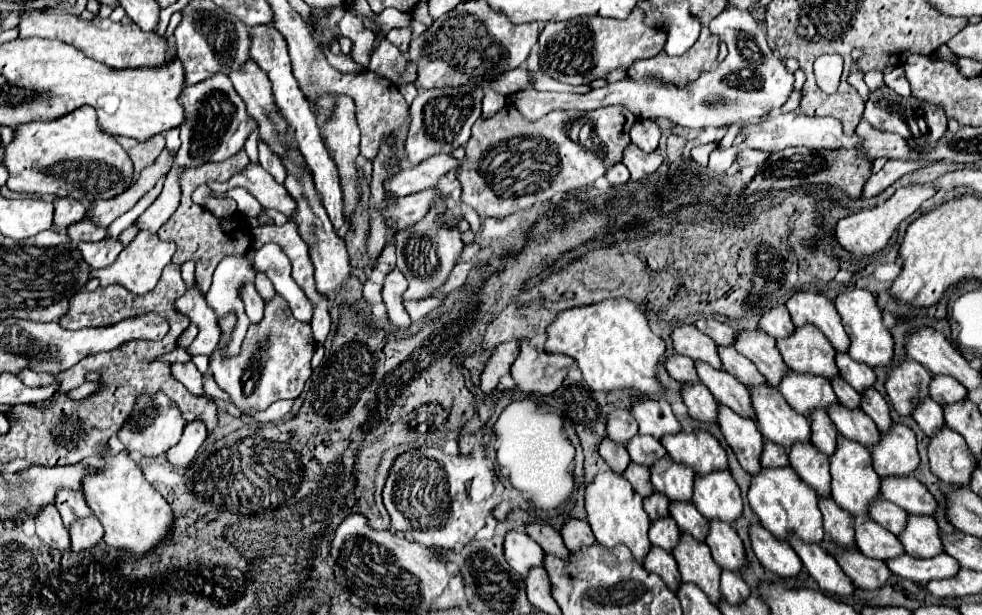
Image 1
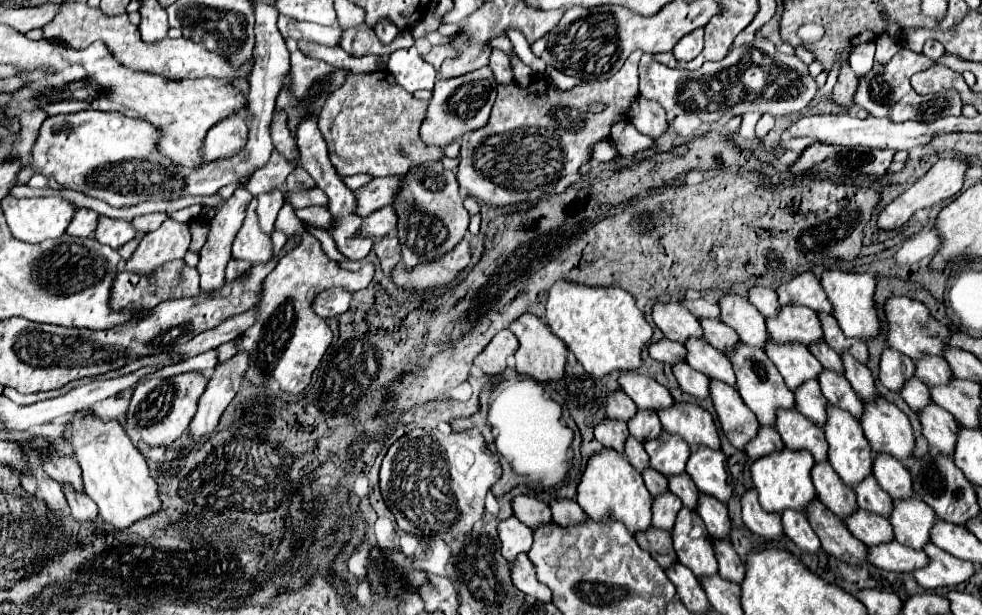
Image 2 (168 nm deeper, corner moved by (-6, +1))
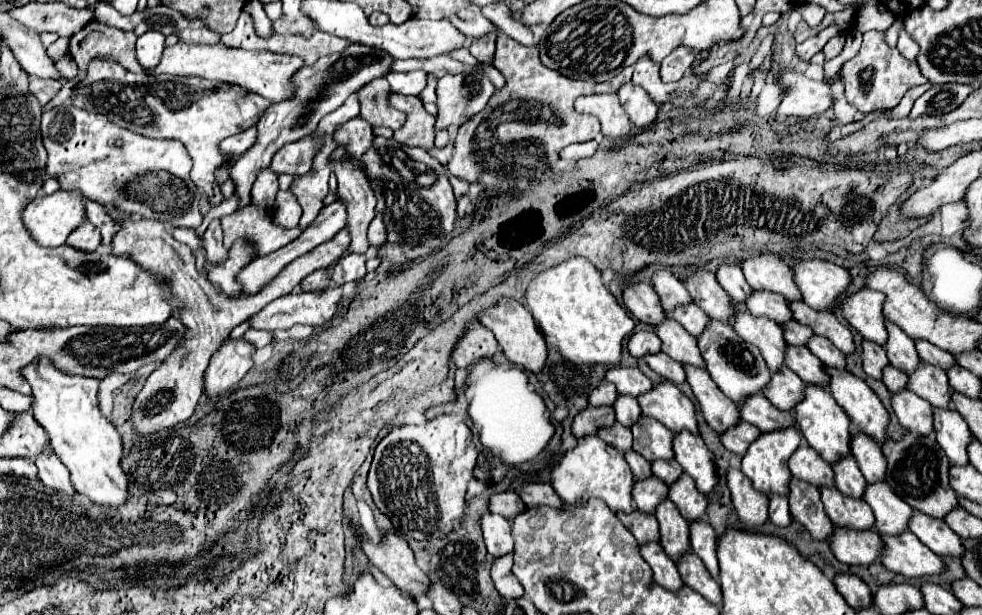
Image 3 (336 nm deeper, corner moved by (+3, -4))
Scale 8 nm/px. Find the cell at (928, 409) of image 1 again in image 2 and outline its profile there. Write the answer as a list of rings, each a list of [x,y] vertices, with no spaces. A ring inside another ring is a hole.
[[[916,377],[908,379],[908,381],[902,385],[900,395],[902,395],[902,399],[910,405],[912,411],[920,411],[924,405],[930,403],[928,387],[926,387],[922,381],[918,381]]]

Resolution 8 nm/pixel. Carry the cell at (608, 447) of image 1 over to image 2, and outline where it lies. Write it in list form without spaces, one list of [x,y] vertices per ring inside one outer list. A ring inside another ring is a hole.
[[[604,417],[598,425],[594,425],[594,437],[608,449],[622,451],[622,445],[628,437],[628,427],[624,421]]]

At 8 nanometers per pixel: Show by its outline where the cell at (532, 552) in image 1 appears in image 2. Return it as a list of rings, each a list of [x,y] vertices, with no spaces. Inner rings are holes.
[[[508,517],[506,521],[498,523],[498,537],[500,537],[502,557],[510,563],[518,553],[528,553],[532,545],[532,529],[526,527],[516,517]]]

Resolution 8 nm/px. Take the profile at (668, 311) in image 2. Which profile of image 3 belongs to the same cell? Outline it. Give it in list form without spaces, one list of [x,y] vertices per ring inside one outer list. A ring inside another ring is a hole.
[[[645,282],[627,286],[623,290],[623,300],[635,320],[641,320],[651,326],[659,326],[663,320],[667,320],[667,314],[661,308],[661,298]]]

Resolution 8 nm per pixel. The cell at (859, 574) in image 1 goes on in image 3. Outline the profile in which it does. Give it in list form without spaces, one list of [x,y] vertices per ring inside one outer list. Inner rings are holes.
[[[797,478],[791,480],[789,488],[789,510],[793,520],[799,522],[813,540],[829,542],[829,538],[833,536],[833,524],[823,510],[819,490],[815,486],[809,486],[807,482],[799,482]]]

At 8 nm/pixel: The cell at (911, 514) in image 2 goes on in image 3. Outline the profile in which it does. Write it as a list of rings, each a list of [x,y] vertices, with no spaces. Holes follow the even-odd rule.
[[[885,482],[867,484],[863,500],[871,506],[875,514],[875,528],[881,534],[897,536],[909,528],[909,518],[915,510],[903,502]]]

